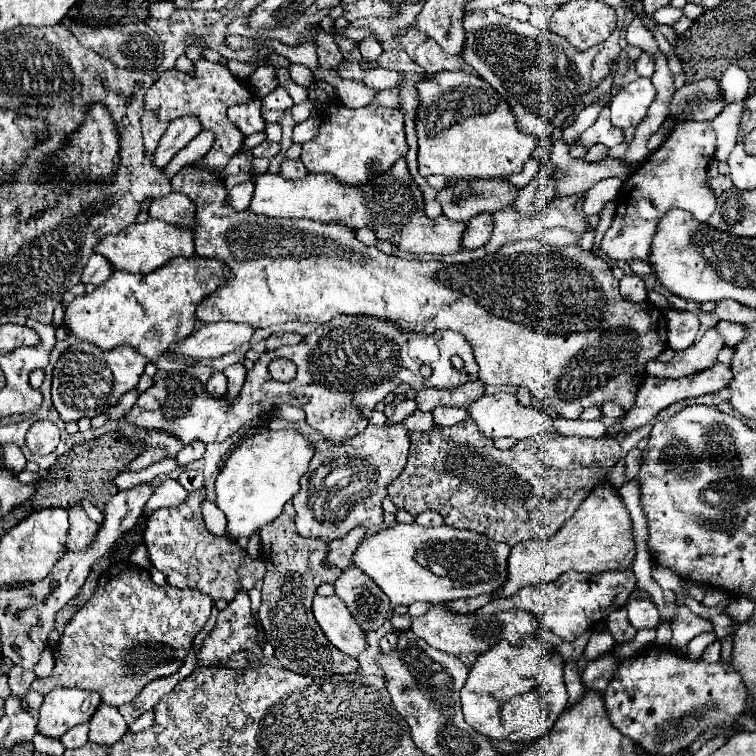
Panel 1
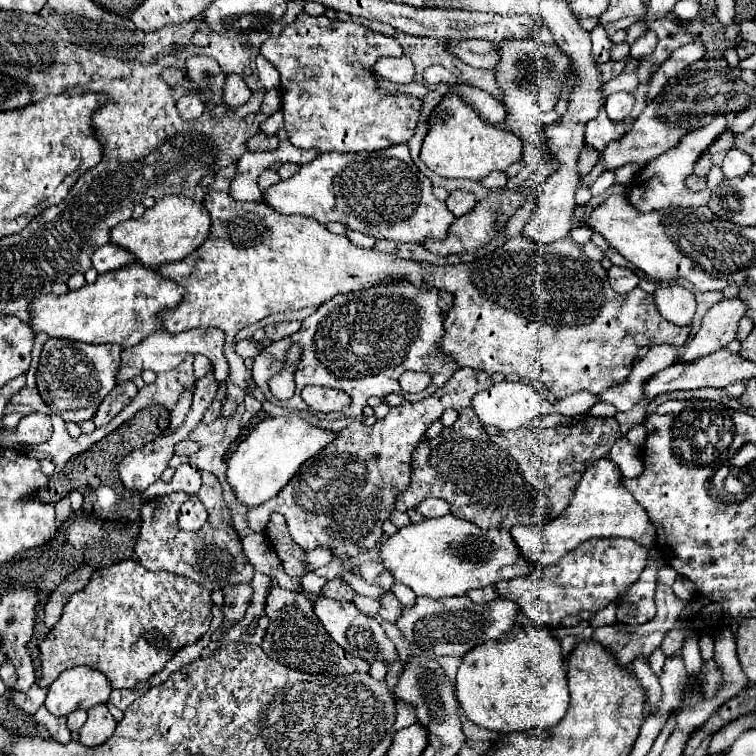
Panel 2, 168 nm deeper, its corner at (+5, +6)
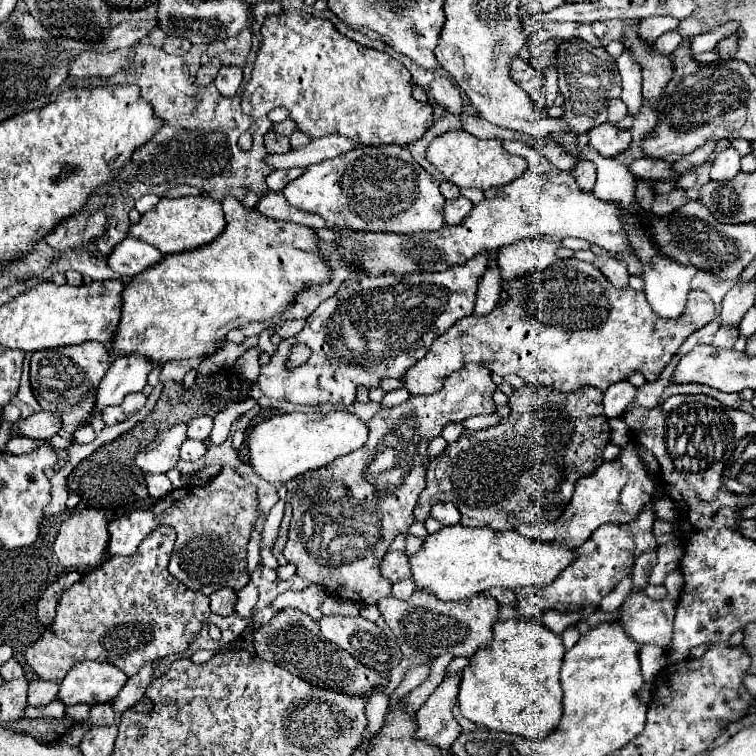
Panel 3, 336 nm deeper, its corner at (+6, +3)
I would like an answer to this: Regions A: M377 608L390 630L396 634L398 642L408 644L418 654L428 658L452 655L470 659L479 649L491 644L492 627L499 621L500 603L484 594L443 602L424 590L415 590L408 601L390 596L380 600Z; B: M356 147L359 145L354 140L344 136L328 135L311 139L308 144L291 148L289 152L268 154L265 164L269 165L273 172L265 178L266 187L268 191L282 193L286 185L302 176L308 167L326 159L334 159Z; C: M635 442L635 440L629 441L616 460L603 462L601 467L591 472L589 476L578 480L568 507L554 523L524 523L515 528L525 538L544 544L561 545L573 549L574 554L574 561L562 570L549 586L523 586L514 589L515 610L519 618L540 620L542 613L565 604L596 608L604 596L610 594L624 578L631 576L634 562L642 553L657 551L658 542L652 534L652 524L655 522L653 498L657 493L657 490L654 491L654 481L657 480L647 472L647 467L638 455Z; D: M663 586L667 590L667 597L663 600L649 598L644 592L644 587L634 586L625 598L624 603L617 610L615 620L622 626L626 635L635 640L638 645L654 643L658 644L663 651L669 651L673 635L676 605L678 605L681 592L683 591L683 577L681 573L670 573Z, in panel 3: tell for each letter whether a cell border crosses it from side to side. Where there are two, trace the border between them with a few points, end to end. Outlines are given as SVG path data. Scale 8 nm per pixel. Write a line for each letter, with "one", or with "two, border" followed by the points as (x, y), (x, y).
A: one
B: two, border (273, 169), (289, 167), (302, 167), (305, 169)
C: two, border (652, 501), (648, 502), (633, 520), (627, 523), (602, 524), (583, 543), (573, 549)
D: one

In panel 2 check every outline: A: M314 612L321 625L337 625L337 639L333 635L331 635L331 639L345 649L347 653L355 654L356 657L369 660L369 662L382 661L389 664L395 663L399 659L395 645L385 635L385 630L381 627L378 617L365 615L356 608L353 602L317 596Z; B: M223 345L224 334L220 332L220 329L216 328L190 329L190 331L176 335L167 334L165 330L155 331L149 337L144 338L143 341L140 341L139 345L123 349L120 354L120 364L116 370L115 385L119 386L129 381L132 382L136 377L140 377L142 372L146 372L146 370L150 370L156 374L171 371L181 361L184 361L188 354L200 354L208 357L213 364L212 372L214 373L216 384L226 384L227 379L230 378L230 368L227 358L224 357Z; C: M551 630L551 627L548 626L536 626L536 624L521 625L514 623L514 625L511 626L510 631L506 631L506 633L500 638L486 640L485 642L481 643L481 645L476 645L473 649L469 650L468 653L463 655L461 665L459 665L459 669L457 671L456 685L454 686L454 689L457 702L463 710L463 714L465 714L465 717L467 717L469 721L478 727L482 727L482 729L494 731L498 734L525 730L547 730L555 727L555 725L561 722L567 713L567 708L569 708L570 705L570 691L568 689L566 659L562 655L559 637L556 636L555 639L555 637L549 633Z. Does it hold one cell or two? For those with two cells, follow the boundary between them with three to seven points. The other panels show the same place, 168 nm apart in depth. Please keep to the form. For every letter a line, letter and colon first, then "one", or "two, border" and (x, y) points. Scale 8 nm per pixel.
A: one
B: one
C: one

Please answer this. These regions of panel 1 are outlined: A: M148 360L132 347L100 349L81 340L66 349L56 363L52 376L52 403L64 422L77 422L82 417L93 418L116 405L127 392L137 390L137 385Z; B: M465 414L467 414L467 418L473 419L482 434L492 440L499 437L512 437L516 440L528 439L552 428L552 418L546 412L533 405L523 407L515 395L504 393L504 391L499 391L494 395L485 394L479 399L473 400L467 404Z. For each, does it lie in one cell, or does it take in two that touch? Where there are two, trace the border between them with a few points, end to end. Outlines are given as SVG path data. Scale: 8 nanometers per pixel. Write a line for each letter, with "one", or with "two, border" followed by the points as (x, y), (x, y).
A: one
B: one

